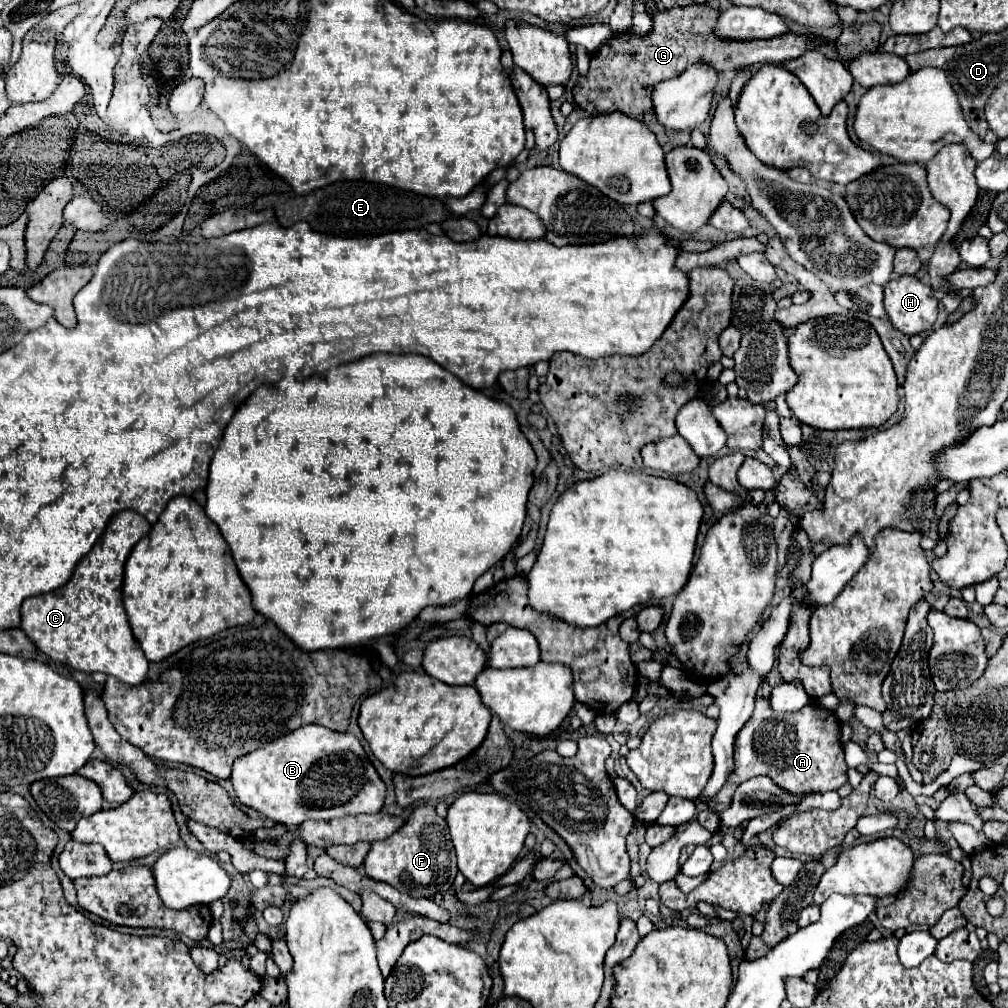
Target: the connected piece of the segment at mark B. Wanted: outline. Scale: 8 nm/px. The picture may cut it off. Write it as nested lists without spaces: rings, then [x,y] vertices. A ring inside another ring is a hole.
[[[304,725],[284,737],[274,739],[272,743],[244,755],[234,761],[232,767],[232,785],[242,805],[256,809],[262,817],[268,817],[286,827],[296,827],[306,819],[336,819],[344,815],[360,813],[378,813],[386,799],[386,785],[376,773],[374,765],[364,753],[364,747],[352,733],[332,731],[320,725]]]

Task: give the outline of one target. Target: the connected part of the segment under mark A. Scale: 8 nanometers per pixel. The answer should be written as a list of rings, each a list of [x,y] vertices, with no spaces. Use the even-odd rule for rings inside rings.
[[[758,699],[754,715],[746,723],[746,727],[738,733],[736,749],[734,749],[734,771],[724,791],[714,799],[708,799],[702,794],[699,800],[705,802],[715,812],[721,813],[730,806],[736,787],[752,777],[766,775],[774,779],[774,783],[784,789],[786,793],[794,795],[810,795],[810,793],[824,793],[842,787],[846,777],[846,761],[844,749],[838,739],[840,721],[836,713],[820,707],[808,705],[802,711],[788,715],[788,713],[774,713],[770,709],[768,699]]]

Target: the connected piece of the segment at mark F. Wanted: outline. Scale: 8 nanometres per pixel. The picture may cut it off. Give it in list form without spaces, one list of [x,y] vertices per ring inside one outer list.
[[[418,805],[394,835],[372,843],[364,861],[364,871],[374,881],[388,883],[412,897],[432,897],[434,893],[448,891],[458,867],[446,821],[438,817],[432,805]]]

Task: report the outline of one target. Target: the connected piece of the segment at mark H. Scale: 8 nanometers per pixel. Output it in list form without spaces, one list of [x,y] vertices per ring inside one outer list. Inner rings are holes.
[[[904,275],[904,277],[894,277],[892,281],[888,281],[884,285],[884,307],[890,317],[890,323],[904,335],[920,335],[932,329],[932,325],[936,323],[938,305],[940,305],[934,293],[936,291],[932,287],[924,285],[916,277]]]

